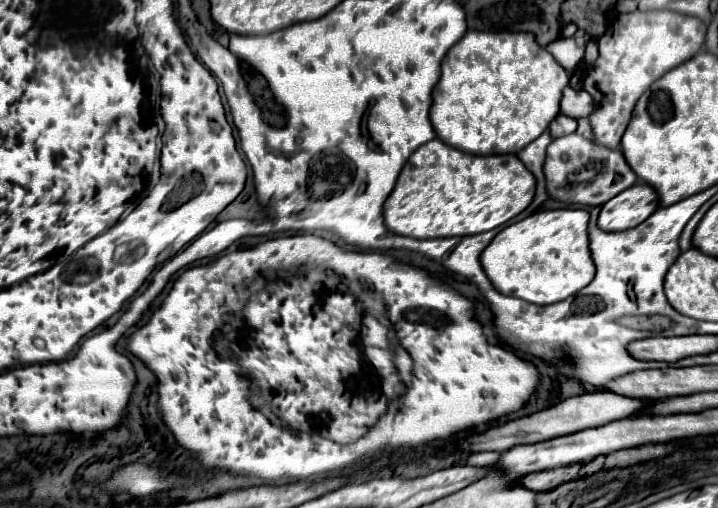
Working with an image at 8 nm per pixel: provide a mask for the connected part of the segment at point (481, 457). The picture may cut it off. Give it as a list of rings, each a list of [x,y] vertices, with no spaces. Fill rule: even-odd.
[[[473,453],[467,464],[473,467],[493,467],[499,459],[499,453]]]

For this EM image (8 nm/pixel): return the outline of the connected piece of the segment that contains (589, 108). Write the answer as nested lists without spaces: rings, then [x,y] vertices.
[[[565,87],[561,97],[561,113],[573,119],[589,117],[593,113],[593,97],[583,89],[575,91],[571,87]]]

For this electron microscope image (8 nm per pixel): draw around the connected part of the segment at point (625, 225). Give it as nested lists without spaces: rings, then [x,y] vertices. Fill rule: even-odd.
[[[635,183],[609,199],[599,213],[597,227],[603,231],[625,231],[643,223],[659,207],[657,193],[651,185]]]

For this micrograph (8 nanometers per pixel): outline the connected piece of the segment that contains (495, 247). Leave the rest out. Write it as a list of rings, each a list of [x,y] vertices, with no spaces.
[[[583,209],[537,211],[501,229],[481,253],[481,265],[503,295],[513,295],[535,305],[551,305],[587,287],[595,277],[587,237],[589,213]]]

